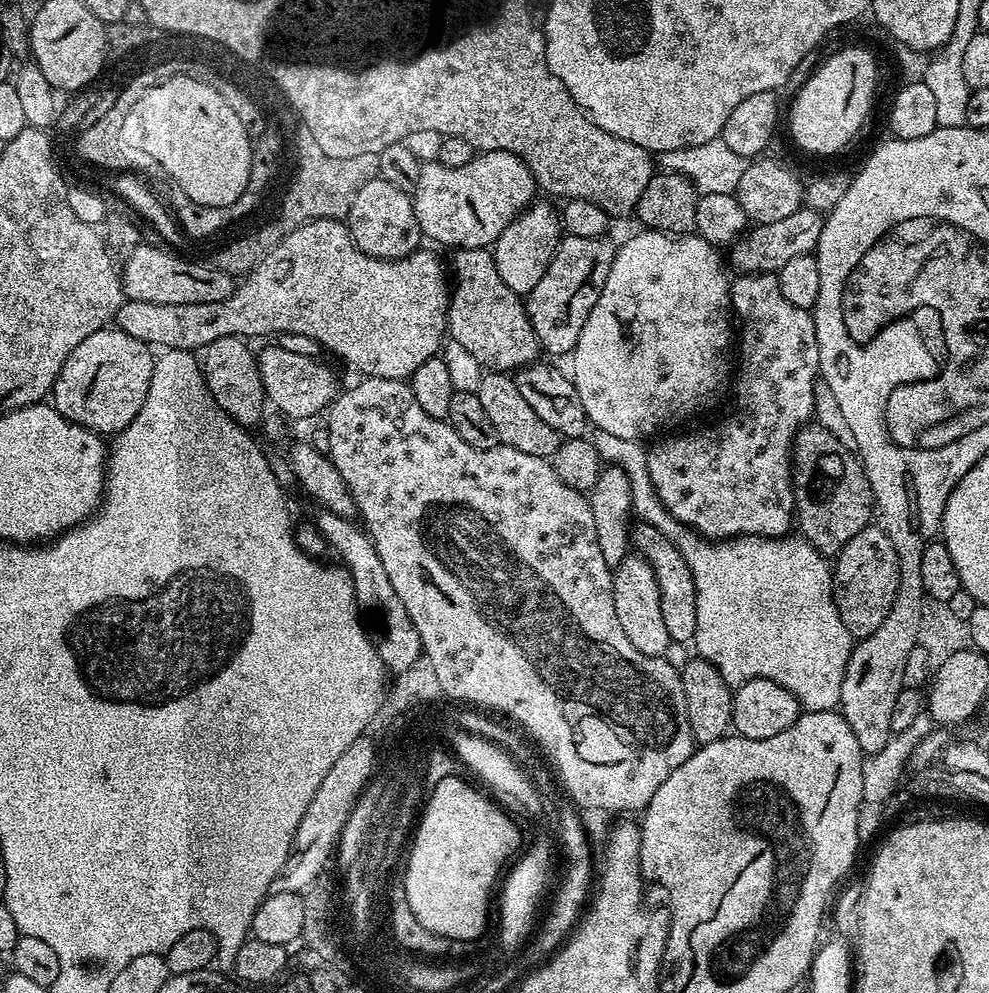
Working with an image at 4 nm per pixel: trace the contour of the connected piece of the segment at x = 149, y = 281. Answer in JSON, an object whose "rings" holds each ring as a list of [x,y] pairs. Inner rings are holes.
{"rings":[[[141,242],[127,253],[120,272],[123,295],[138,302],[185,304],[186,302],[222,302],[234,287],[233,277],[220,269],[211,268],[196,260],[183,260],[167,247],[155,248]],[[168,251],[168,252],[167,252]]]}

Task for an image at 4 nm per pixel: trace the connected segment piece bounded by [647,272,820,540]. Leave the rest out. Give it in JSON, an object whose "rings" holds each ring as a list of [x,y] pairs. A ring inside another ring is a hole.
{"rings":[[[749,272],[747,274],[740,274],[731,281],[730,284],[730,308],[734,313],[736,311],[735,319],[738,321],[738,344],[740,340],[740,348],[744,353],[741,354],[740,373],[736,376],[736,409],[732,412],[732,420],[724,420],[721,424],[716,424],[713,428],[704,428],[701,432],[688,432],[685,436],[672,436],[669,440],[664,440],[661,444],[656,444],[653,448],[647,449],[648,453],[648,469],[650,470],[650,482],[654,482],[654,490],[658,494],[658,498],[666,510],[674,518],[678,518],[678,522],[682,522],[687,528],[692,528],[695,532],[700,533],[701,536],[709,540],[730,540],[734,536],[775,536],[783,538],[793,531],[794,528],[794,513],[796,511],[796,503],[794,502],[794,494],[792,493],[792,439],[798,435],[801,428],[813,419],[812,411],[816,408],[816,380],[818,384],[818,377],[820,376],[820,359],[818,358],[818,338],[816,337],[816,324],[812,320],[812,314],[809,309],[799,308],[794,306],[794,302],[790,302],[782,294],[782,286],[778,286],[778,278],[774,272]]]}

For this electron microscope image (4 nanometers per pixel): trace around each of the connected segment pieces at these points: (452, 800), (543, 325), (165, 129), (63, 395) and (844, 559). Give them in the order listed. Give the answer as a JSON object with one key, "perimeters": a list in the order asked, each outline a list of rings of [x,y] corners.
{"perimeters":[[[[446,776],[434,789],[434,798],[420,830],[419,840],[416,841],[416,851],[412,855],[408,894],[412,902],[412,920],[420,923],[428,932],[433,932],[435,936],[443,937],[448,942],[476,942],[485,935],[488,899],[492,896],[492,887],[495,886],[496,879],[498,884],[506,865],[513,859],[512,851],[520,844],[520,832],[516,829],[515,822],[502,809],[495,808],[482,793],[475,792],[466,781],[459,780],[458,776]]],[[[565,235],[561,239],[550,266],[546,266],[546,274],[542,274],[538,286],[526,297],[530,326],[534,326],[534,334],[545,353],[567,357],[575,350],[578,334],[582,334],[582,326],[586,326],[598,294],[602,294],[602,286],[606,286],[616,249],[617,245],[608,238]]],[[[171,76],[162,86],[154,86],[154,90],[146,90],[134,106],[130,106],[130,114],[120,123],[119,143],[124,144],[132,152],[141,152],[149,156],[170,179],[194,202],[206,206],[226,206],[234,203],[247,185],[251,173],[251,156],[253,141],[243,129],[242,122],[227,104],[226,98],[210,85],[195,81],[186,76]]],[[[109,326],[99,328],[94,334],[82,338],[74,350],[70,350],[70,358],[62,366],[58,378],[50,393],[50,403],[53,408],[70,422],[96,433],[101,438],[115,437],[117,432],[124,432],[130,422],[138,418],[138,410],[146,402],[146,394],[150,390],[150,382],[154,378],[154,356],[150,353],[149,345],[143,344],[138,338],[130,338],[121,328]]],[[[869,526],[858,530],[858,534],[854,534],[854,538],[850,538],[835,556],[831,570],[832,597],[846,630],[850,630],[854,638],[874,634],[874,630],[882,626],[886,614],[890,614],[894,594],[898,594],[900,563],[894,542],[890,542],[883,527]]]]}

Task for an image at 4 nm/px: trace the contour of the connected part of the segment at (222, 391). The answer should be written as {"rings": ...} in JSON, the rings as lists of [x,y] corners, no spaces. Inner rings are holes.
{"rings":[[[227,336],[208,345],[203,351],[205,389],[211,393],[217,406],[242,428],[261,421],[266,408],[264,387],[261,384],[260,367],[254,352],[241,337]]]}

